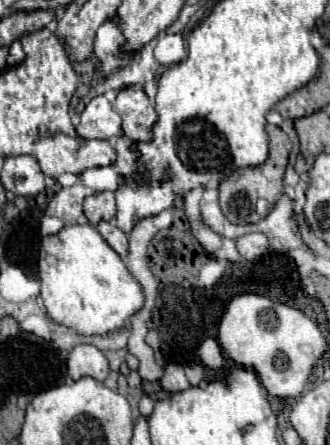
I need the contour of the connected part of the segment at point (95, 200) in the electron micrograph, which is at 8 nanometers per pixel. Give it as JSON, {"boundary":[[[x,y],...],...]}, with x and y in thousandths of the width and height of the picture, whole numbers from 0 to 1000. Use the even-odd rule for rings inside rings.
{"boundary":[[[309,429],[267,438],[255,447],[255,483],[273,506],[297,506],[297,497],[339,497],[352,488],[352,447],[339,429]]]}

